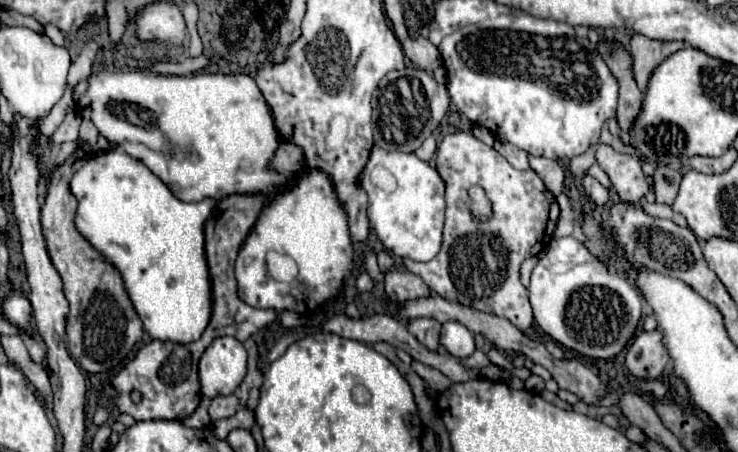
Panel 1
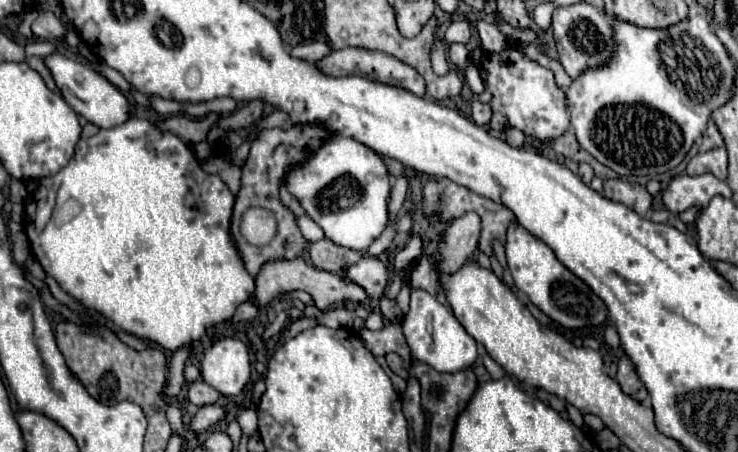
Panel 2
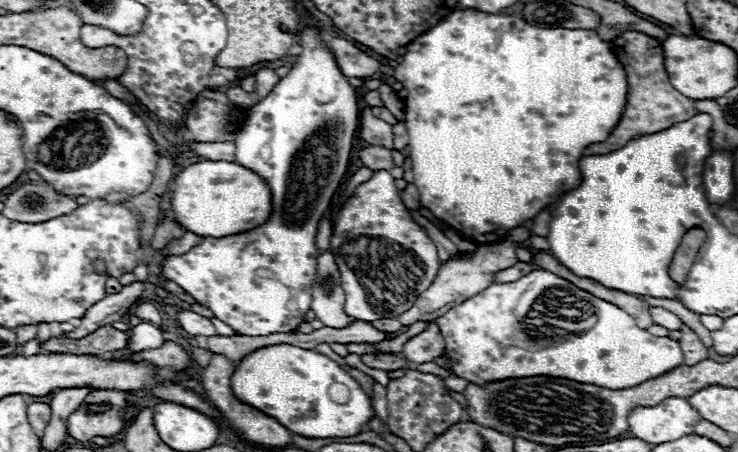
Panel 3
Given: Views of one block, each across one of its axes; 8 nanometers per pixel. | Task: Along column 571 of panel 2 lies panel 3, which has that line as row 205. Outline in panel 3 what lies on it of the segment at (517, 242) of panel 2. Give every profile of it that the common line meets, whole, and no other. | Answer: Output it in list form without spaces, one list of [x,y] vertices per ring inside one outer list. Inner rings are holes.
[[[306,28],[300,36],[300,44],[302,44],[302,54],[298,56],[298,64],[294,64],[294,68],[272,88],[272,92],[260,100],[256,106],[252,106],[248,110],[248,122],[244,124],[244,128],[240,130],[240,134],[236,136],[236,164],[256,172],[270,188],[270,194],[272,194],[272,212],[270,212],[270,218],[252,228],[252,230],[246,230],[246,232],[240,232],[240,234],[232,234],[232,236],[224,236],[224,238],[204,238],[198,246],[194,246],[190,252],[182,254],[182,256],[168,256],[162,264],[162,276],[166,280],[172,280],[176,282],[182,290],[186,290],[198,304],[206,306],[218,320],[226,322],[236,334],[242,334],[242,336],[268,336],[268,334],[274,334],[274,332],[294,332],[298,328],[298,324],[304,322],[304,314],[310,310],[310,302],[312,302],[312,284],[314,284],[314,278],[316,278],[316,258],[320,256],[320,250],[316,248],[316,228],[318,228],[318,222],[322,218],[322,214],[326,212],[344,172],[346,172],[346,166],[348,166],[348,158],[350,158],[350,150],[352,150],[352,140],[354,140],[354,134],[358,130],[358,102],[356,102],[356,92],[354,88],[344,80],[342,72],[338,70],[336,62],[334,62],[334,56],[324,48],[322,40],[320,40],[320,32],[318,28]]]

